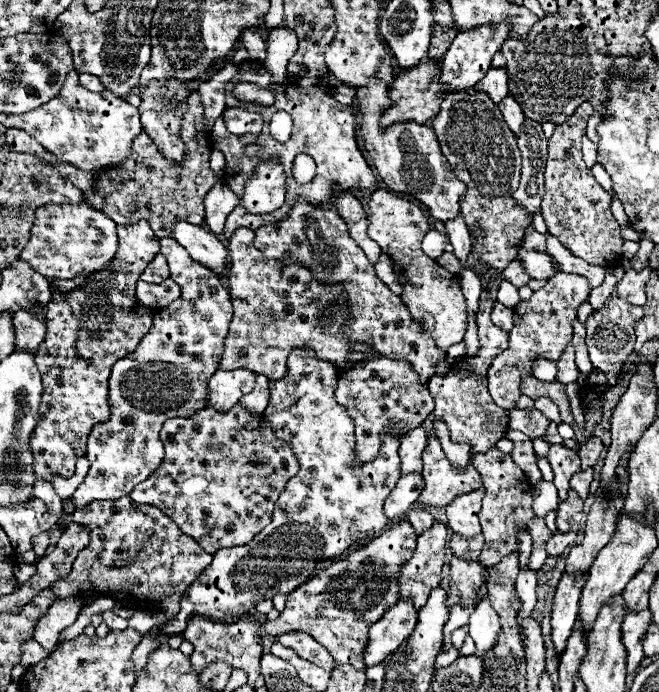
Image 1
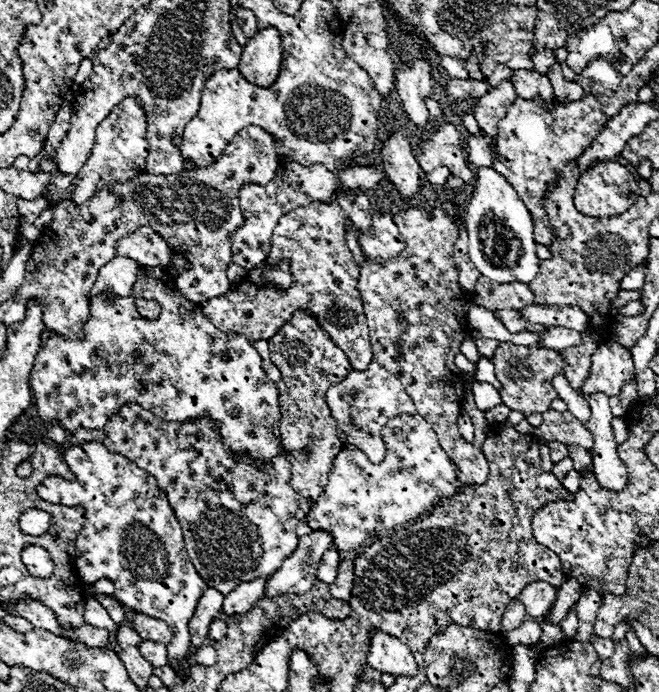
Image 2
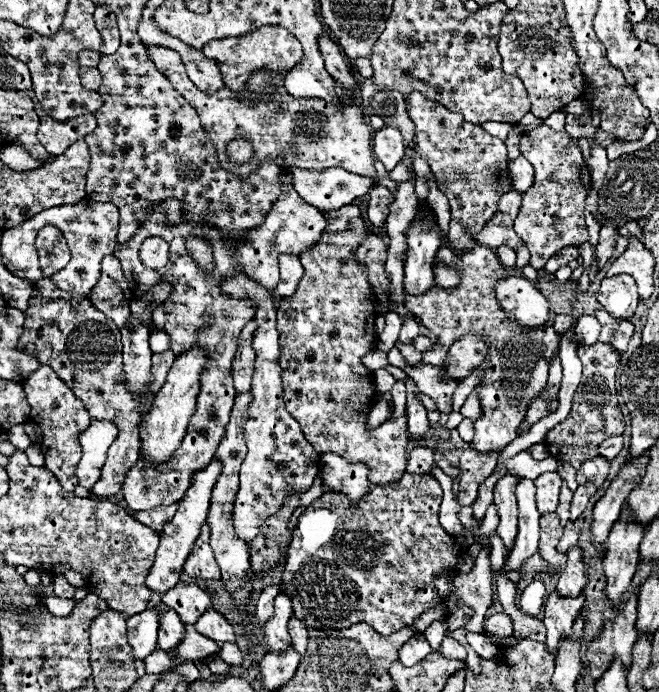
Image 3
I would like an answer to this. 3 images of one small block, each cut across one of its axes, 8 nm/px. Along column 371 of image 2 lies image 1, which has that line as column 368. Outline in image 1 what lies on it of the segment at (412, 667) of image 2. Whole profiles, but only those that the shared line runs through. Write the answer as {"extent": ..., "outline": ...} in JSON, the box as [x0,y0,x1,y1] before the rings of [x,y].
{"extent":[366,598,418,668],"outline":[[[400,598],[392,608],[388,608],[376,624],[370,626],[370,640],[366,648],[366,668],[386,660],[400,644],[412,634],[418,622],[418,614],[410,598]]]}

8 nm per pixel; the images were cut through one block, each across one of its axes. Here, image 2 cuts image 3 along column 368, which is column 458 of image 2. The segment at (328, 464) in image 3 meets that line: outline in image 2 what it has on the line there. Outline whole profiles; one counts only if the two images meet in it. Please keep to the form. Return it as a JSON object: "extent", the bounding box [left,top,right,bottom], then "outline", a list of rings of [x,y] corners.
{"extent":[308,414,458,552],"outline":[[[400,414],[382,428],[386,456],[380,464],[372,464],[356,446],[346,446],[332,460],[328,484],[322,496],[308,512],[312,530],[326,530],[334,536],[338,552],[366,546],[378,532],[388,532],[428,512],[440,498],[452,496],[458,486],[456,466],[448,462],[446,452],[436,440],[436,432],[420,414]]]}

